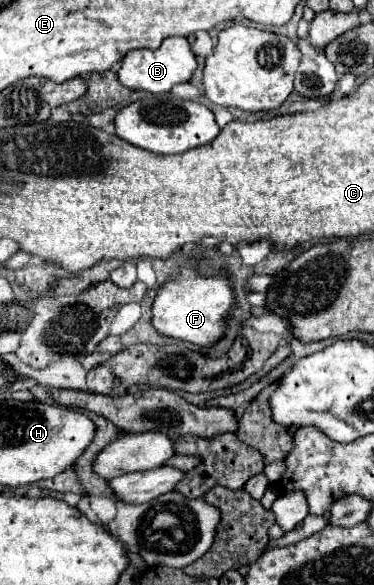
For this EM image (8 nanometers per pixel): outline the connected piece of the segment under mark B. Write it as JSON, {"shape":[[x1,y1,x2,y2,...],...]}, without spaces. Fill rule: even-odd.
{"shape":[[179,36,179,38,163,40,163,44,157,50,129,52,123,58,117,76,119,76,119,82,123,86,131,88,131,90,145,90,145,92,151,92,151,94,165,94,173,86,189,82,195,68,197,68,197,60,195,60,195,54,191,50,191,44,189,44,187,38]]}

